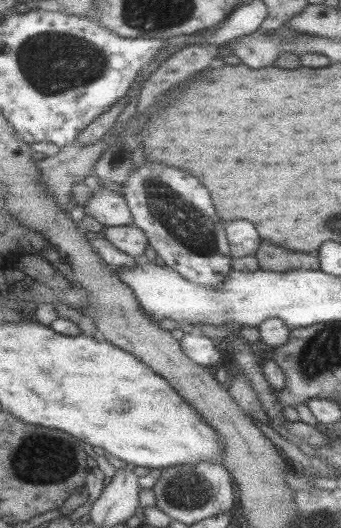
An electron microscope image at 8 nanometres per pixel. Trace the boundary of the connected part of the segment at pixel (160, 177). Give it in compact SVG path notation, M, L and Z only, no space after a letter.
M148 162L131 172L121 191L135 216L134 224L147 232L150 244L165 265L207 287L215 287L227 279L234 258L231 241L226 236L226 224L216 214L210 190L202 186L196 176Z

